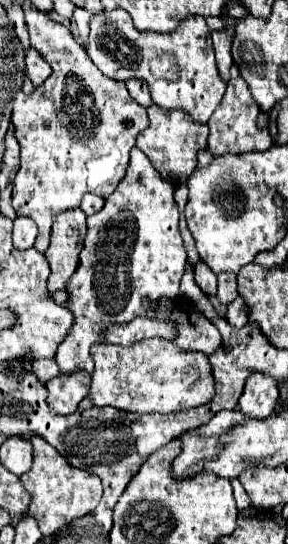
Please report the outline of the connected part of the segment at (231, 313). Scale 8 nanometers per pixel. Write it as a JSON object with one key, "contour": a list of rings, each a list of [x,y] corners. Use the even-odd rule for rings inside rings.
{"contour":[[[237,297],[237,301],[227,307],[225,319],[227,319],[235,329],[241,329],[241,327],[247,323],[247,307],[243,305],[243,299],[241,299],[241,297]]]}

